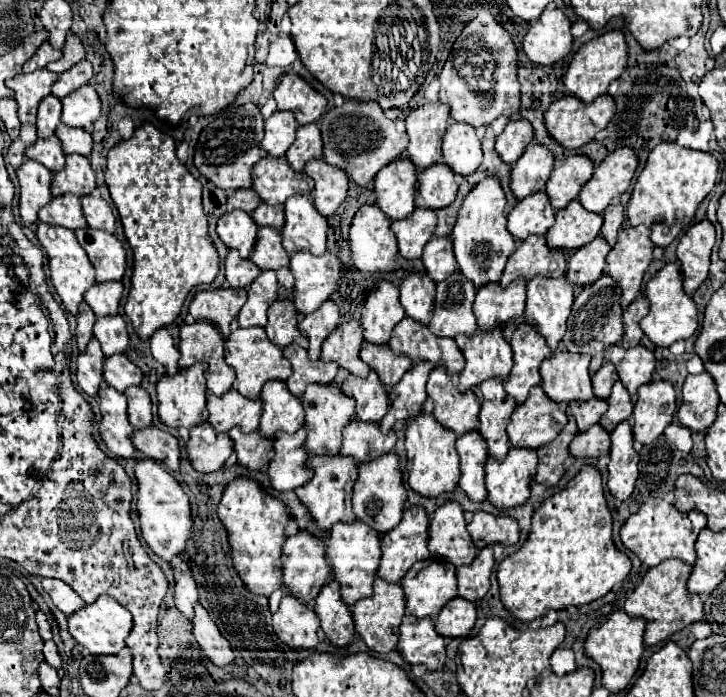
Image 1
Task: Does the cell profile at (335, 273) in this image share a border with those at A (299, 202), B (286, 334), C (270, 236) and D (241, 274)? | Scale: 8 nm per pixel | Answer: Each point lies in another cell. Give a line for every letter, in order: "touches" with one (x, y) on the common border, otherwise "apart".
A: touches (309, 252)
B: touches (294, 305)
C: touches (292, 272)
D: apart

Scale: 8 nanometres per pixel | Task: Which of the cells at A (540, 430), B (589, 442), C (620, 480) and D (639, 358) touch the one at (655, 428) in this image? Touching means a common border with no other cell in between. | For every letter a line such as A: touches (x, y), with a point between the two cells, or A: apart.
A: apart
B: apart
C: touches (632, 430)
D: touches (641, 385)

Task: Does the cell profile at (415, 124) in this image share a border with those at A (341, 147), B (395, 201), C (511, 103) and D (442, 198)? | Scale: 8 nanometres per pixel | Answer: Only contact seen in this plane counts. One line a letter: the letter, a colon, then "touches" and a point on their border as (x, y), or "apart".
A: touches (406, 142)
B: touches (412, 161)
C: touches (449, 108)
D: touches (430, 166)

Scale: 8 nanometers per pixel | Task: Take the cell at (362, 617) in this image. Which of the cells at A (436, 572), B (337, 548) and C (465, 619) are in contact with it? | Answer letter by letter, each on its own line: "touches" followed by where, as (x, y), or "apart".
A: touches (404, 595)
B: touches (367, 596)
C: apart

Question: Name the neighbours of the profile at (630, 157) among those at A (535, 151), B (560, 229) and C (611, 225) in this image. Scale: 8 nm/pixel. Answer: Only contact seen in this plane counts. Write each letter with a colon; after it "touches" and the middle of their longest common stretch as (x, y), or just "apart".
A: apart
B: touches (586, 208)
C: touches (609, 205)

